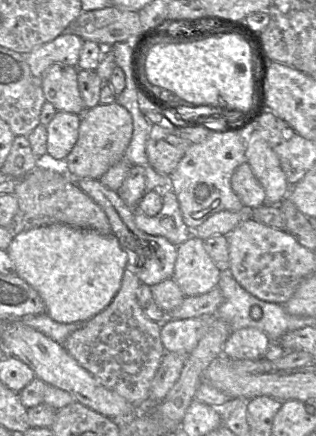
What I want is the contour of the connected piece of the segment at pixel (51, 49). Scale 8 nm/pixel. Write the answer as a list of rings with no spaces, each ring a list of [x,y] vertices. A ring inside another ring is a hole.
[[[64,32],[54,40],[44,43],[24,54],[34,78],[41,80],[54,63],[77,66],[84,40],[72,32]]]

